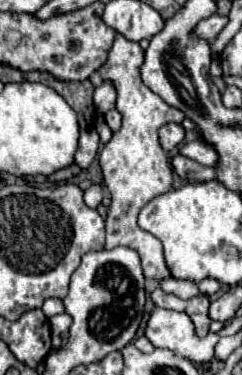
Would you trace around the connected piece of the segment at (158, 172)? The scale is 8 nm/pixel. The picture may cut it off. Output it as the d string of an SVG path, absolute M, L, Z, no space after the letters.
M116 34L106 64L102 64L102 68L98 68L98 72L90 76L90 82L94 84L94 88L98 88L102 82L112 82L118 94L116 110L122 114L122 128L112 134L110 142L102 148L98 158L104 174L104 184L112 198L106 216L106 250L112 250L116 246L126 246L136 250L142 262L144 276L158 280L170 276L164 262L162 244L150 232L140 230L136 218L144 204L148 204L152 198L172 188L172 168L166 152L158 142L158 130L168 122L182 122L184 112L166 104L146 84L142 84L140 78L142 60L144 60L144 50L136 42L130 42L122 34Z

